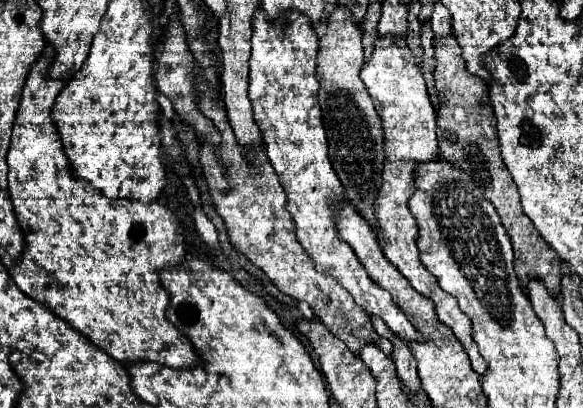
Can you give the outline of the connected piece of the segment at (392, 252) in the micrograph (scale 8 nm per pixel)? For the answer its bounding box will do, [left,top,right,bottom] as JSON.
[360,36,486,374]

